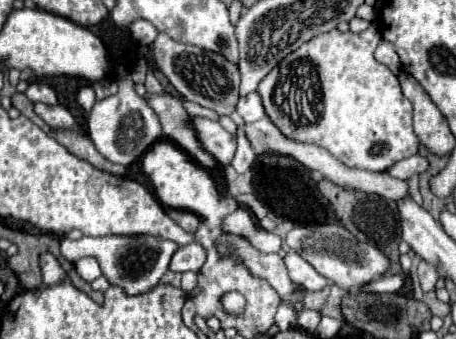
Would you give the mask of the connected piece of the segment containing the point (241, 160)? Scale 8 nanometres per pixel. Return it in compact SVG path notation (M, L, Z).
M239 128L239 136L237 136L237 154L235 154L231 166L233 166L239 174L243 174L243 172L247 172L252 168L255 158L257 158L257 156L255 156L255 152L253 152L249 140L247 140L245 134L243 134L243 128Z

